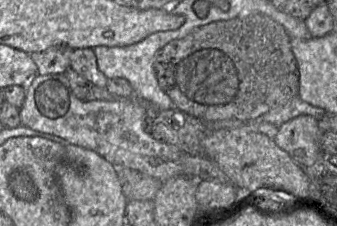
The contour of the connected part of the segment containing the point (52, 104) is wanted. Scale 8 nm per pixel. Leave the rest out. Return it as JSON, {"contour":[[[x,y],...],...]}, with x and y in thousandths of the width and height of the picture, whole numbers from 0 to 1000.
{"contour":[[[190,323],[104,332],[74,381],[77,420],[59,473],[62,549],[89,571],[134,584],[193,615],[202,633],[273,664],[315,704],[341,739],[377,739],[415,757],[490,805],[516,779],[540,774],[531,699],[537,664],[522,646],[460,615],[439,584],[433,487],[392,438],[347,438],[329,447],[246,447],[228,434],[208,385]]]}

